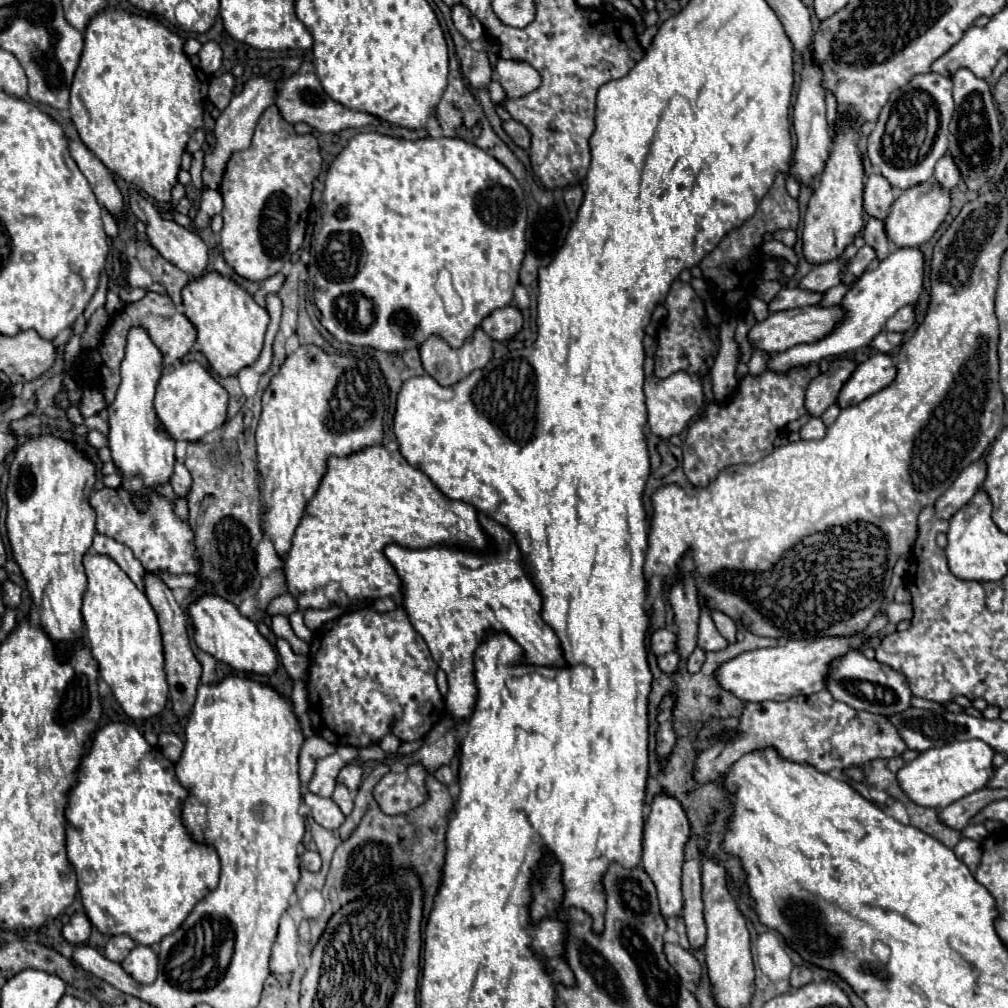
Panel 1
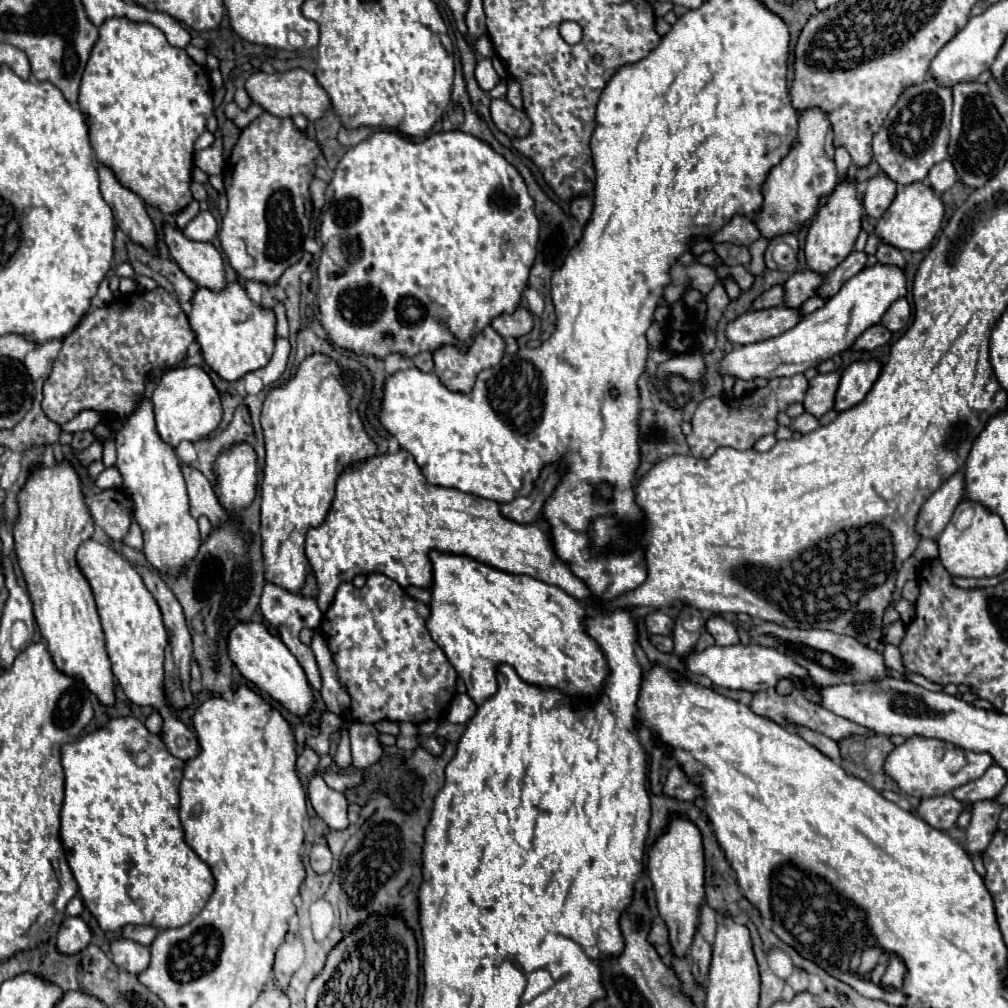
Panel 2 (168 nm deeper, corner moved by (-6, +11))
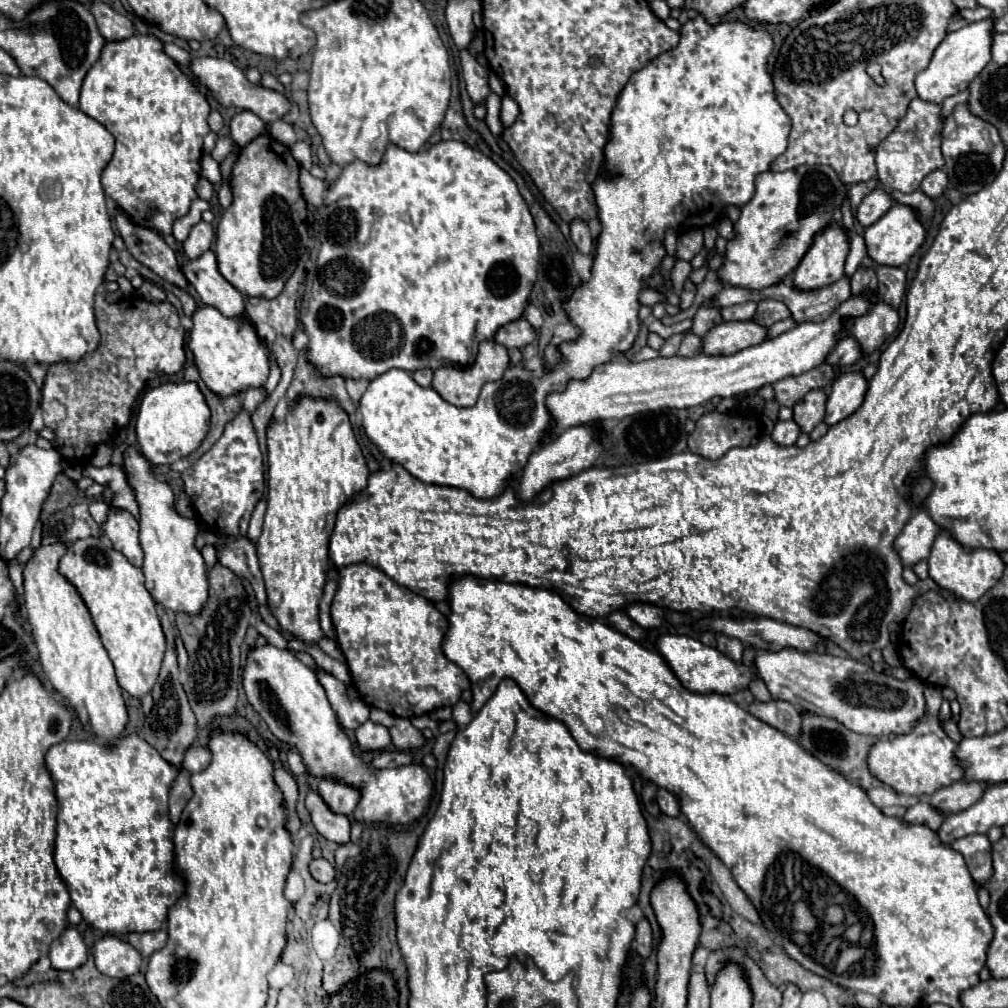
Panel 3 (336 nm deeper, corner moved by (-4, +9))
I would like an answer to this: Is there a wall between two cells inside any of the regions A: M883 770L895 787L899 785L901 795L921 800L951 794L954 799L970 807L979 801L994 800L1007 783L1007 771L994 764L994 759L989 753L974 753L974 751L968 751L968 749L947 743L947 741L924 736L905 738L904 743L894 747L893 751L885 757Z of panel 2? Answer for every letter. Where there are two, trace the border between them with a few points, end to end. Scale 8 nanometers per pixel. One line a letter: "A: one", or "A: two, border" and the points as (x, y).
A: two, border (994, 764), (977, 778), (956, 786), (949, 793)

